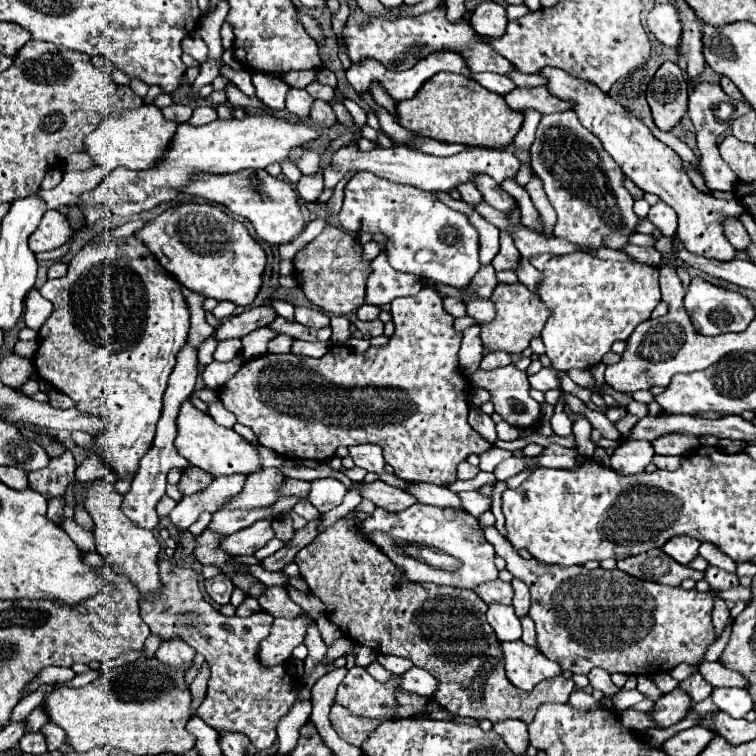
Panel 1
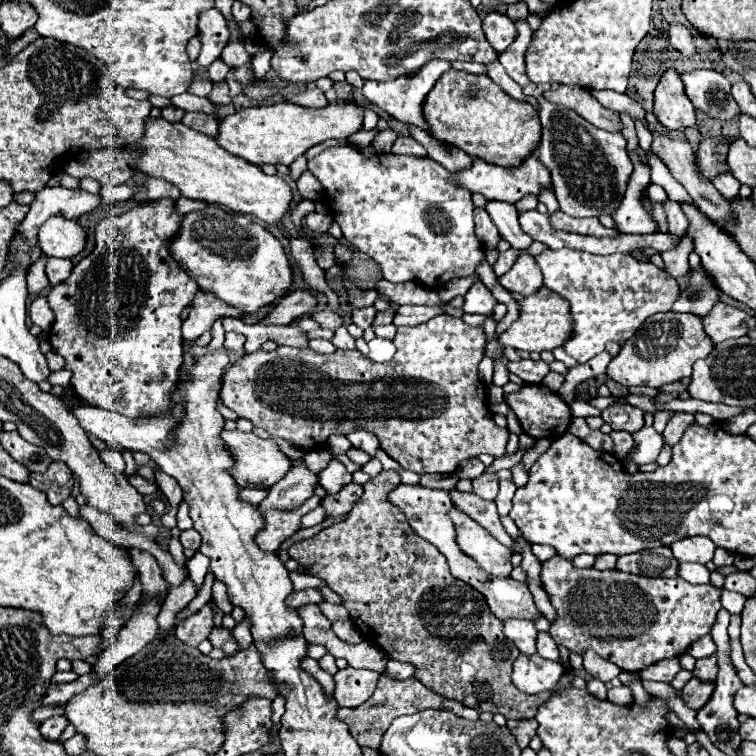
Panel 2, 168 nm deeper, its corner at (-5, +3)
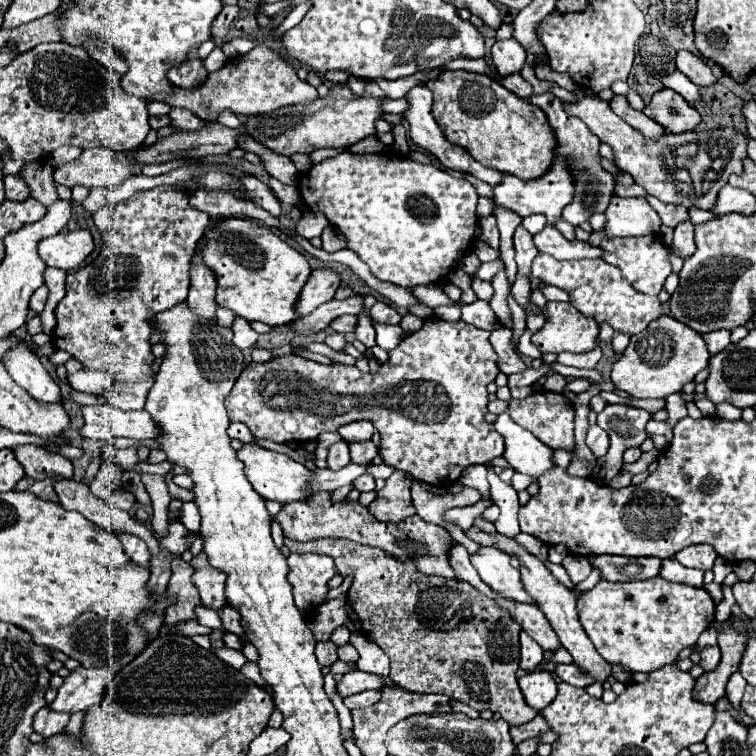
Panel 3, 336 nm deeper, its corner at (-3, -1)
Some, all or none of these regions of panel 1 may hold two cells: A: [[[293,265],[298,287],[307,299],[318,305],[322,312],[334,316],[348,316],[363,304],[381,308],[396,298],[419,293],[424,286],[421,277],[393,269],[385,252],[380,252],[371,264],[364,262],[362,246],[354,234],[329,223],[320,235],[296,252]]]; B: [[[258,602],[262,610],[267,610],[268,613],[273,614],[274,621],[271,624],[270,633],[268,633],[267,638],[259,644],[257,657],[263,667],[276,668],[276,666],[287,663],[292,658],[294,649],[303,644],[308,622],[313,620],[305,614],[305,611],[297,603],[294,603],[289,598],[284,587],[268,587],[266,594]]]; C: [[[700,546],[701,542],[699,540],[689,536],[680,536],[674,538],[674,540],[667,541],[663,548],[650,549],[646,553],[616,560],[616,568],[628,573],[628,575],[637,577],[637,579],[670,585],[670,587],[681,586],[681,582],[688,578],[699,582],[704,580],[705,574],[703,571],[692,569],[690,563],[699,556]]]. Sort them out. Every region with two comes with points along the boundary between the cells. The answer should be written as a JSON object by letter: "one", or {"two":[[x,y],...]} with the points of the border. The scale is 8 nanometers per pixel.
{"A":{"two":[[371,264],[365,281],[364,303]]},"B":{"two":[[305,615],[293,619],[274,618]]},"C":{"two":[[661,549],[680,564],[687,564],[689,566]]}}

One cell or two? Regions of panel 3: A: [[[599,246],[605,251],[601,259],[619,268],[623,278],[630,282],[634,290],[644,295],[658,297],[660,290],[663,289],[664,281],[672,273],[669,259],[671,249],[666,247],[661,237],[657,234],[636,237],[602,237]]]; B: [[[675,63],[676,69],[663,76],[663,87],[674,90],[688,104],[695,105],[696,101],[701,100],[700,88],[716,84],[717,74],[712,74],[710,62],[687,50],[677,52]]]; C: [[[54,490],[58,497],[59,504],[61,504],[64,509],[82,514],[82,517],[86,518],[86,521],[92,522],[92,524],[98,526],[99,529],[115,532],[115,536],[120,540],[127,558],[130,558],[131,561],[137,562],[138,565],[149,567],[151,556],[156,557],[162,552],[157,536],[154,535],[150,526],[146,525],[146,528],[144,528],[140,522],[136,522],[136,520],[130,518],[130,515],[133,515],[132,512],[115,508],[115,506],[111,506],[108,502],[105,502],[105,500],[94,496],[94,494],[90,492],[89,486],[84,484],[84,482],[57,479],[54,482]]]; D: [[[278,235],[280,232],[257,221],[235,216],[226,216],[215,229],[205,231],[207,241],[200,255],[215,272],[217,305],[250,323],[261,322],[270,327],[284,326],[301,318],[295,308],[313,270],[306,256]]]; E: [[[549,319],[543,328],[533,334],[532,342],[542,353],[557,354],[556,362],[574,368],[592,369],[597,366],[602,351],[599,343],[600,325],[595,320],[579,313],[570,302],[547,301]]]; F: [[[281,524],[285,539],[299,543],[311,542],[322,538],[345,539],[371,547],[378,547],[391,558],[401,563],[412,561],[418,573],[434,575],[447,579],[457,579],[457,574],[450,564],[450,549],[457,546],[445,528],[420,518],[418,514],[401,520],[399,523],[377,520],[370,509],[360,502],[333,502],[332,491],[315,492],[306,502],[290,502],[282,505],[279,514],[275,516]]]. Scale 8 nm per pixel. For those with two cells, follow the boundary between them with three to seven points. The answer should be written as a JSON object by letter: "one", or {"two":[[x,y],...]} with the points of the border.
{"A":"one","B":{"two":[[676,69],[679,69],[700,87]]},"C":{"two":[[115,532],[127,532],[138,537],[147,546],[152,555]]},"D":"one","E":{"two":[[597,345],[591,350],[584,352],[561,352],[558,355]]},"F":"one"}

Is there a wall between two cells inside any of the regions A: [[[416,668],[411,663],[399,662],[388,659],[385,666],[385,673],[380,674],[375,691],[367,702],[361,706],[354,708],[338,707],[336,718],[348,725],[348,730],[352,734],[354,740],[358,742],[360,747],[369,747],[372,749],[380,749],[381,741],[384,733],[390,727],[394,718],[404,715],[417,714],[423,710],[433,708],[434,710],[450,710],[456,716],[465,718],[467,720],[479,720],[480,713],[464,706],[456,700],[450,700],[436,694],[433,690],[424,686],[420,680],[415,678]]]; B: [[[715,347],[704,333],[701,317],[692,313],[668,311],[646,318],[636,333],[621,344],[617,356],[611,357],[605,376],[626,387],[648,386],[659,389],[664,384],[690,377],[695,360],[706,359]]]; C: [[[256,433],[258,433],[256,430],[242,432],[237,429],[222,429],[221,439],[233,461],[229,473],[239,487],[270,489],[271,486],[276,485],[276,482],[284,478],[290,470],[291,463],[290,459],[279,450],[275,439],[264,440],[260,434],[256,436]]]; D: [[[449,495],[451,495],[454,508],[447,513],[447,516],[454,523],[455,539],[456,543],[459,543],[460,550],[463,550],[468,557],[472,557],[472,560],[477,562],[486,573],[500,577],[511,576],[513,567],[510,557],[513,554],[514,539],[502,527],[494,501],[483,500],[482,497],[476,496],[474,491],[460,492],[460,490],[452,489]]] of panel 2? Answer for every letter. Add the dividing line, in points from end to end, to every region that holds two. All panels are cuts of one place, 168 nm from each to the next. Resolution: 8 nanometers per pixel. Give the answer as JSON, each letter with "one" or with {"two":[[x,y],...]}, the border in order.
{"A":{"two":[[384,673],[399,679],[414,678]]},"B":"one","C":"one","D":{"two":[[454,508],[457,507],[466,513],[498,541],[511,549]]}}

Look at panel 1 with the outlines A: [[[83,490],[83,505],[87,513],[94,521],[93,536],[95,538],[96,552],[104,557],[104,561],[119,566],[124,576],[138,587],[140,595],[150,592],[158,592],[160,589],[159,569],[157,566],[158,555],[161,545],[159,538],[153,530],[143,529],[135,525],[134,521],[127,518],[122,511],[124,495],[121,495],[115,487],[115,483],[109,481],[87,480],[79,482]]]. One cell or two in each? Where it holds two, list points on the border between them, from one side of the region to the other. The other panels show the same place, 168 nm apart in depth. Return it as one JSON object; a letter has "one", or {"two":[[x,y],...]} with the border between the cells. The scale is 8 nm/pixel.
{"A":"one"}

